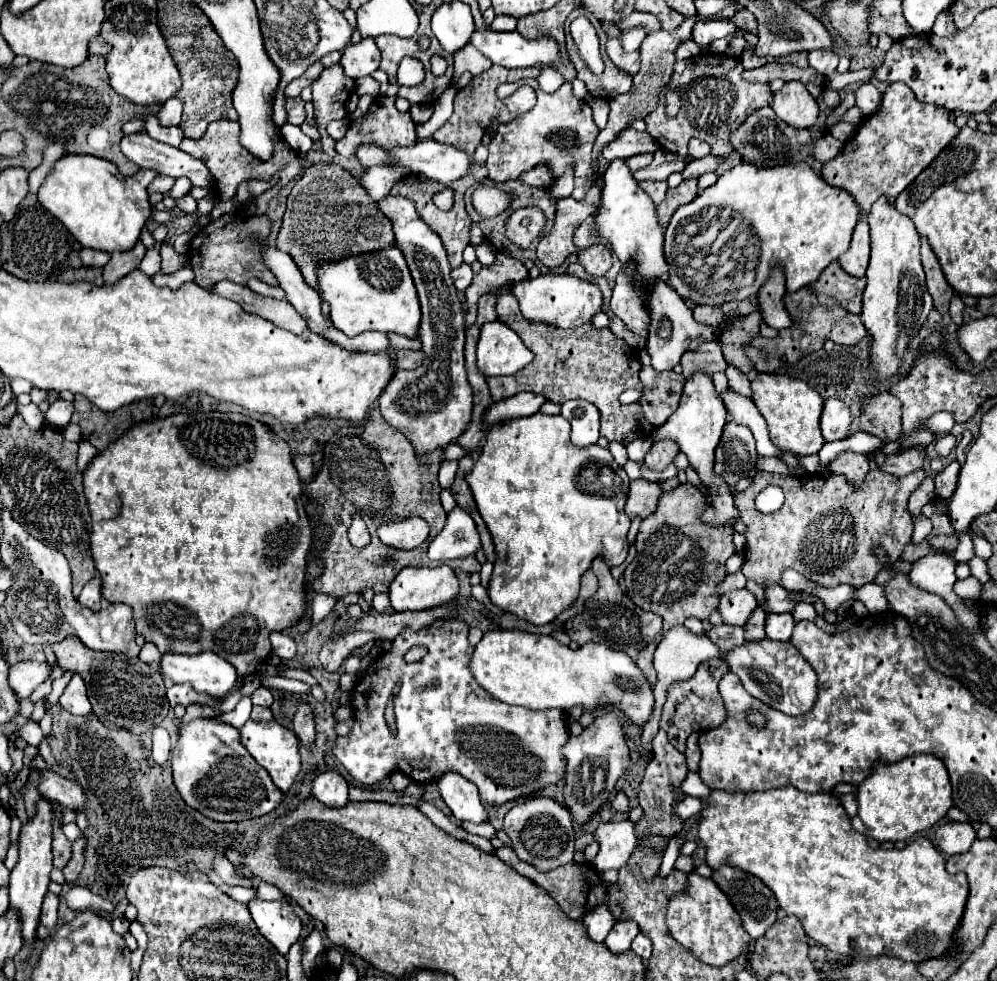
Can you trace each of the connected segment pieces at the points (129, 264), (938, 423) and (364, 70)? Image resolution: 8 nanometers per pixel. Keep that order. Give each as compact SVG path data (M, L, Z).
M138 242L136 248L132 248L132 252L114 252L110 262L102 270L104 284L116 284L124 276L128 276L128 272L136 270L136 266L142 262L144 254L146 254L146 246L142 242Z
M938 412L938 414L930 416L930 418L922 424L922 428L930 428L930 430L932 430L932 426L934 426L936 434L948 434L954 424L956 424L956 420L954 420L954 414L952 414L952 412Z
M362 40L358 44L350 44L342 52L340 66L352 80L358 80L378 70L378 62L380 62L380 50L376 48L374 40Z

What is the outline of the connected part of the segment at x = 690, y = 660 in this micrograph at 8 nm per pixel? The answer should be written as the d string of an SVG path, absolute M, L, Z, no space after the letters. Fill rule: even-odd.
M686 626L670 628L668 634L662 638L662 642L658 644L658 648L656 648L656 652L654 652L654 668L656 668L656 672L658 672L658 684L654 686L654 700L656 700L656 704L654 704L654 710L652 710L652 714L650 714L648 724L644 724L644 732L642 732L642 746L644 746L644 748L650 750L650 742L652 742L652 738L656 736L656 732L658 732L658 728L660 728L658 724L660 724L660 716L662 716L662 706L664 706L664 702L666 702L666 700L664 700L664 692L668 690L668 686L674 684L674 682L690 680L690 678L696 674L698 666L700 666L704 660L708 660L708 658L723 659L722 650L720 650L708 636L696 636L696 634L692 634Z

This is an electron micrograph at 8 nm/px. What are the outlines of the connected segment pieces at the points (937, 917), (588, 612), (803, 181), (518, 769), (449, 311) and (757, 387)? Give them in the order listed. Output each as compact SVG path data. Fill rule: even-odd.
M792 784L780 786L780 788L772 788L772 790L764 790L764 792L722 792L722 790L712 790L708 798L702 800L704 802L704 810L700 812L700 820L698 820L698 840L706 846L706 864L714 870L718 870L720 866L732 866L738 870L744 870L756 878L760 878L776 896L778 906L786 912L786 914L794 914L806 934L810 938L814 938L816 942L820 942L824 948L844 954L844 956L852 956L850 950L850 938L856 940L856 948L860 950L862 956L882 956L882 954L890 954L890 956L898 956L906 962L914 962L920 964L924 960L942 956L944 950L950 948L950 940L952 940L952 932L956 930L956 924L960 922L960 916L964 912L966 906L966 898L968 898L968 880L966 874L948 874L944 868L944 858L942 854L934 848L934 844L926 838L916 838L914 842L910 842L906 848L892 848L892 850L882 850L882 848L872 848L870 842L866 840L866 836L858 834L856 830L852 830L850 826L850 816L846 814L844 806L840 804L840 800L834 794L826 794L826 792L816 792L816 794L804 794L798 788L794 788Z
M596 558L592 562L592 570L596 572L596 576L600 580L600 588L598 588L598 592L592 598L586 600L584 610L580 614L572 616L566 622L564 630L570 636L570 640L574 640L578 644L586 644L590 640L592 642L600 642L600 644L606 644L606 646L610 646L614 650L620 650L620 652L628 654L636 662L636 656L640 654L640 650L644 650L650 642L654 642L654 638L662 630L662 618L652 614L652 612L646 612L646 610L638 608L624 594L620 584L612 578L610 568L604 564L602 558Z
M740 164L724 172L718 182L702 190L692 202L682 204L664 234L664 256L670 266L668 284L694 304L724 306L732 300L746 300L766 284L770 272L782 266L786 278L786 292L796 292L818 280L820 272L836 260L850 246L850 236L860 220L860 210L852 196L824 184L824 180L814 174L808 164L788 164L776 168L758 168L754 164ZM714 248L714 266L700 266L700 252L710 256Z
M460 618L438 620L432 626L412 632L400 632L392 650L384 652L356 682L352 694L352 706L356 712L356 724L348 736L342 736L334 742L334 756L338 762L364 786L378 784L388 774L400 770L414 782L434 782L438 774L446 770L460 772L464 778L474 782L480 790L480 798L488 804L504 804L510 800L518 800L530 796L550 784L560 782L566 776L566 760L560 754L562 746L570 738L566 712L560 708L550 710L528 710L520 706L508 706L500 700L492 700L488 692L484 692L468 670L468 660L472 656L472 646L466 640L468 626ZM412 646L424 646L428 654L418 662L404 662L404 654ZM388 702L394 704L396 716L396 736L388 734L388 724L384 718L384 710Z
M384 196L384 200L378 202L380 212L392 222L394 234L396 234L396 244L400 252L406 258L406 264L410 268L410 274L414 278L414 284L418 288L418 298L422 304L422 322L420 322L420 340L422 340L422 352L424 352L424 362L416 370L398 370L386 390L380 396L380 412L408 440L414 444L416 452L430 452L432 448L438 446L448 446L450 442L456 442L458 436L464 432L466 424L470 422L472 416L472 388L466 378L466 366L464 366L464 342L466 342L466 314L462 308L462 300L458 298L458 290L454 286L454 280L450 276L450 262L448 254L444 250L444 244L436 232L424 220L420 218L416 204L404 196Z
M760 372L750 386L752 386L754 404L768 422L772 442L780 450L788 450L794 454L818 454L818 450L824 446L824 438L820 430L820 416L824 408L822 394L812 386L808 386L806 382L798 378L790 378L786 374Z

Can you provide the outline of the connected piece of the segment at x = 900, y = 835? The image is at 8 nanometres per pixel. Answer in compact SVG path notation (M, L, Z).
M918 754L918 756L910 756L900 762L892 762L892 764L878 762L870 770L870 776L858 786L858 816L862 818L866 826L866 836L880 840L880 842L908 840L912 834L932 828L940 818L946 816L950 806L952 806L952 786L950 786L948 772L944 764L932 754Z

